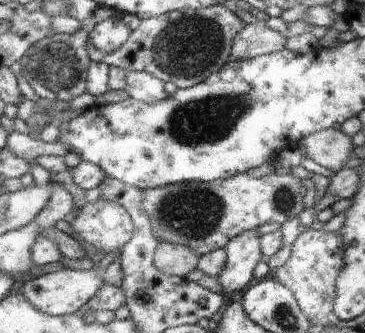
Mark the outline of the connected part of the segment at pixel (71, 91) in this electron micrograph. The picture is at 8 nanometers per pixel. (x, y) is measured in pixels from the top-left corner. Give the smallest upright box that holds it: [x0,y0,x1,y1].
[20,28,91,102]

